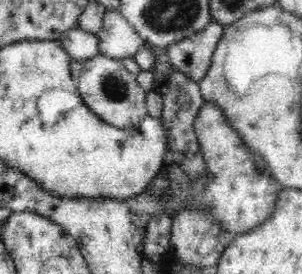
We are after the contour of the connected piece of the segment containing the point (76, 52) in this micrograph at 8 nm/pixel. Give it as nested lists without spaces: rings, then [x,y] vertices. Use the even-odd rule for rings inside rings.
[[[78,26],[64,33],[58,41],[71,58],[79,62],[94,59],[100,54],[97,35],[86,32]]]

